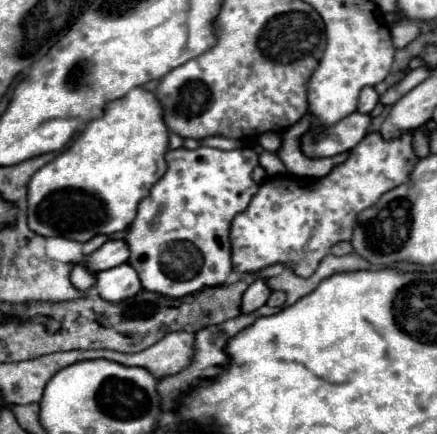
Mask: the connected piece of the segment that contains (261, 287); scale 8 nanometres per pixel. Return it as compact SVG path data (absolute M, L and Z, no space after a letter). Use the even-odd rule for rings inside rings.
M264 278L254 280L254 282L250 284L250 288L244 292L242 312L252 312L252 310L264 306L266 300L268 300L268 296L270 296L270 292L272 292L272 290L268 288L268 284L266 284Z

